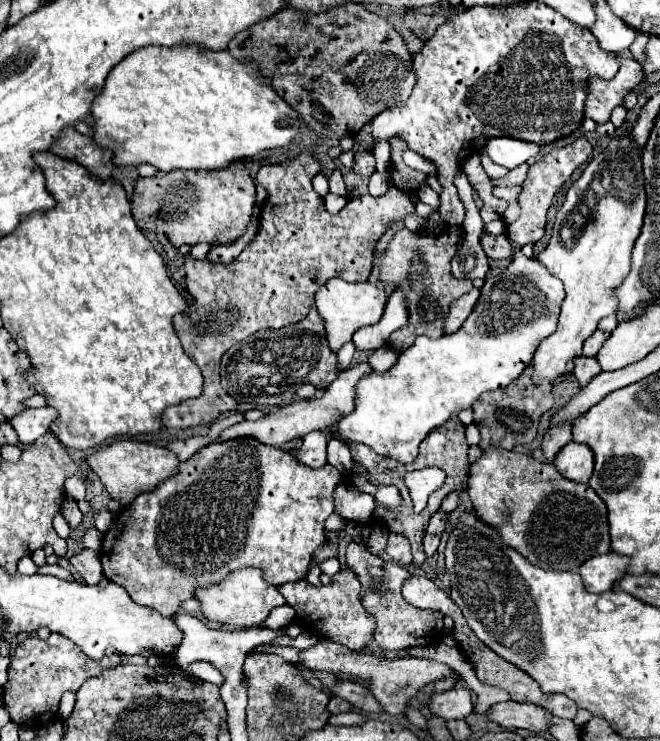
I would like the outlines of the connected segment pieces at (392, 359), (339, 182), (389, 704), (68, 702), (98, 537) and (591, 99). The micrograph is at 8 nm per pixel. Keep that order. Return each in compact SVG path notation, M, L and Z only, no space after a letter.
M388 346L377 349L368 359L368 363L376 372L387 372L395 363L398 355Z
M338 168L332 172L332 178L328 178L328 182L330 182L330 192L332 192L332 194L340 194L340 196L346 196L344 180L342 180L342 174L340 174L340 170L338 170Z
M320 640L314 648L302 650L300 656L302 656L302 664L310 670L322 670L330 674L350 674L350 676L368 680L368 690L372 690L372 694L382 704L382 708L392 716L406 716L406 706L410 698L418 692L418 688L452 674L452 670L446 664L436 660L422 660L422 658L410 658L410 656L388 660L386 656L352 652L346 646L336 644L332 640Z
M64 692L62 696L62 702L60 702L60 720L66 720L68 714L72 714L72 708L74 708L74 702L76 702L76 694L74 692Z
M94 526L86 530L83 536L83 544L85 548L92 550L100 550L102 545L103 534L100 533Z
M618 58L618 62L620 70L612 80L602 80L602 78L588 80L592 92L586 98L584 116L592 118L598 124L608 122L612 110L620 106L624 96L644 78L642 68L634 58Z

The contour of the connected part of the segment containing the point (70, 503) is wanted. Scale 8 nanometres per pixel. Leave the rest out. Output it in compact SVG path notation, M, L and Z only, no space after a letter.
M66 496L66 500L64 500L62 514L64 514L64 518L66 518L66 521L71 528L76 528L82 523L83 514L80 511L80 508L78 508L76 500L70 498L70 496Z

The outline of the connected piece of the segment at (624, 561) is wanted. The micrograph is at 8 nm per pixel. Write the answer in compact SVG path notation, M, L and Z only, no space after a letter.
M608 552L608 554L602 554L600 558L590 558L588 562L584 562L578 574L588 592L602 594L614 586L614 582L624 574L626 566L628 566L628 558Z

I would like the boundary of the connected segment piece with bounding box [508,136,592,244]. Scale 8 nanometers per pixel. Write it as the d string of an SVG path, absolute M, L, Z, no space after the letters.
M580 136L576 138L572 144L568 146L562 146L558 150L550 150L548 154L544 154L540 160L536 160L532 166L530 166L530 172L528 172L528 178L524 180L522 184L522 192L518 196L518 202L520 202L520 218L508 226L508 236L512 242L516 244L528 244L528 242L536 242L544 236L544 226L546 226L546 210L550 208L550 200L556 196L556 192L562 188L562 184L570 178L570 174L574 172L574 166L580 166L588 160L592 152L592 146L590 142Z

